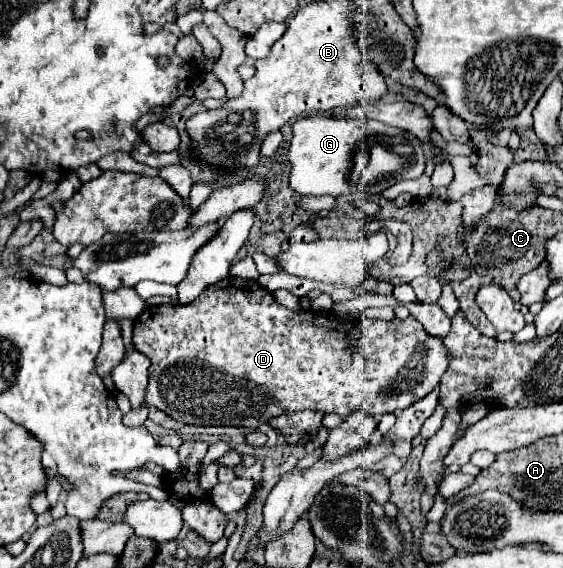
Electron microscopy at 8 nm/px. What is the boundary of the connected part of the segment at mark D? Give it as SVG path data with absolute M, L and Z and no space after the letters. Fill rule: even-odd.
M227 277L219 281L217 285L211 285L209 289L203 291L203 295L189 303L189 305L157 305L157 307L147 307L137 319L133 327L133 343L139 353L149 357L149 385L147 385L147 403L161 409L175 421L187 423L187 425L231 425L231 427L249 427L257 429L263 423L269 423L273 417L279 417L283 413L295 413L303 409L313 409L313 411L323 411L323 413L337 413L339 417L347 417L349 413L363 411L373 417L385 415L385 413L397 413L431 393L439 385L439 377L445 373L449 365L447 349L439 337L431 337L423 331L421 323L415 321L413 317L407 319L393 319L393 321L379 321L379 319L365 319L365 321L347 321L341 317L329 317L335 315L331 309L329 311L313 311L307 309L303 313L295 313L287 309L285 305L277 303L275 297L263 289L257 281L247 281L239 277ZM349 347L357 347L355 353L349 351Z

